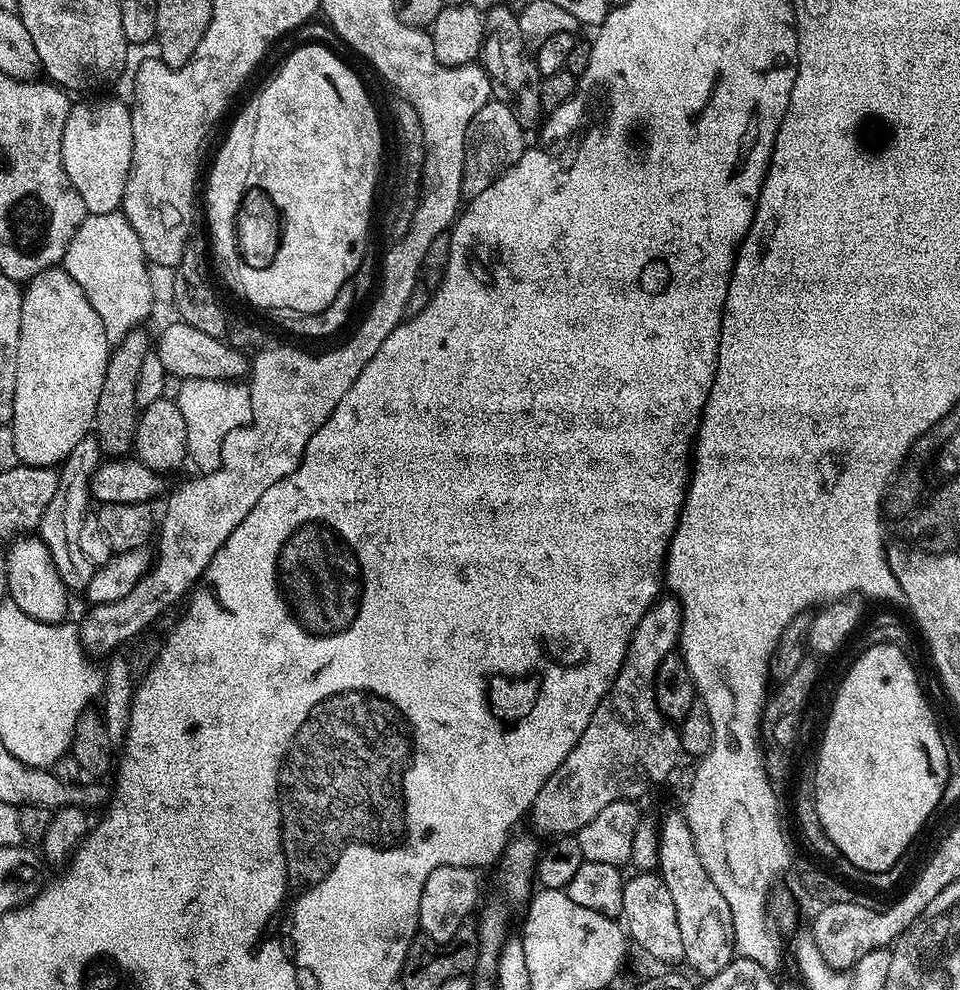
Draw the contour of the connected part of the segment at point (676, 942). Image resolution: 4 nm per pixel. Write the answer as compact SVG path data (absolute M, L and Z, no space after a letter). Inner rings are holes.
M637 871L624 881L622 890L622 927L628 933L628 939L636 944L652 960L661 960L664 966L676 966L684 960L682 934L678 930L678 914L674 910L674 901L670 898L666 882L655 871Z

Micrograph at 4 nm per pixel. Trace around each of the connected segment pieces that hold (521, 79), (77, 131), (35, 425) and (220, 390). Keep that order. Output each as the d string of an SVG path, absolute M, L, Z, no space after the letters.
M497 4L485 11L484 45L480 51L479 63L484 73L488 75L492 91L491 99L510 106L510 110L514 110L521 124L531 126L542 116L540 103L542 77L540 71L536 69L533 53L522 38L522 30L518 26L517 18L518 14L503 4Z
M90 100L69 107L63 127L62 162L89 215L108 214L123 205L126 178L133 161L133 118L124 101Z
M47 268L27 281L22 298L12 448L19 463L53 468L63 463L93 427L89 416L102 392L112 345L86 294L63 268Z
M214 378L185 380L181 393L175 399L182 419L186 422L187 459L196 467L197 473L213 472L220 468L222 444L236 428L252 421L250 390L247 383Z

